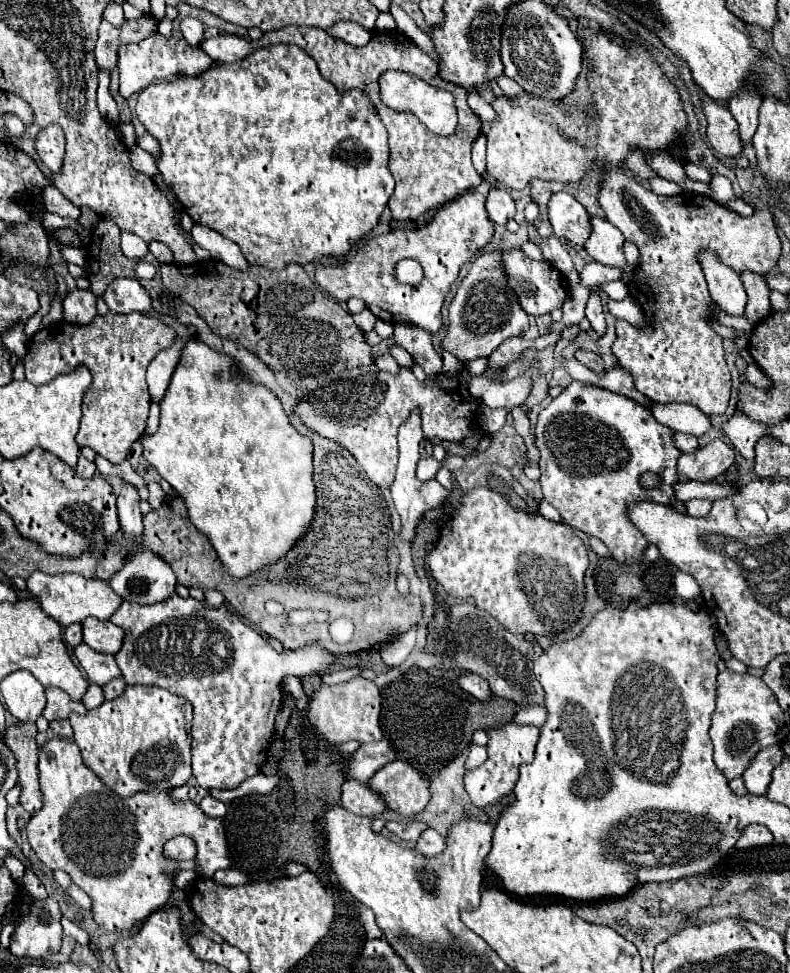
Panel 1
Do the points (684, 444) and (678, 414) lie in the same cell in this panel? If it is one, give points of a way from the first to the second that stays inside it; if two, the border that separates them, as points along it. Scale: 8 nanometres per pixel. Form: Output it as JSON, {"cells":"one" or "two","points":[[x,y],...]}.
{"cells":"two","points":[[675,432],[679,431],[682,433],[687,433],[688,435],[693,435],[694,437],[698,438]]}

